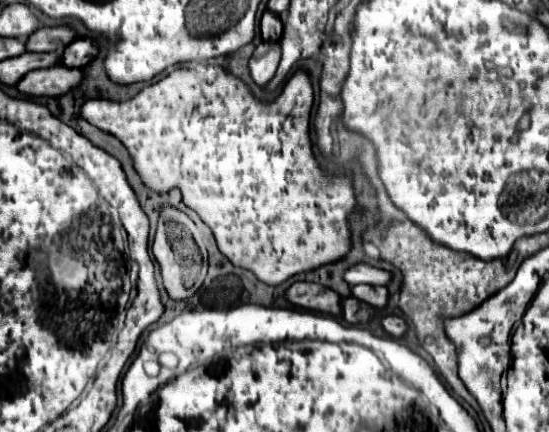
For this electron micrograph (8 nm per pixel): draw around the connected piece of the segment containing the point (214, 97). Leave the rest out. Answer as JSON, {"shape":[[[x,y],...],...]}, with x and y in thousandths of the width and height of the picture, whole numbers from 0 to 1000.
{"shape":[[[368,148],[368,153],[353,153],[353,157],[328,157],[317,162],[310,171],[302,171],[295,185],[288,185],[284,194],[266,199],[259,213],[251,213],[240,231],[233,236],[204,236],[204,231],[157,231],[146,245],[146,264],[157,282],[164,282],[168,292],[193,301],[200,310],[208,310],[215,324],[222,324],[222,333],[233,343],[237,361],[244,366],[244,389],[255,398],[262,426],[277,440],[288,444],[306,444],[313,431],[324,431],[332,440],[335,468],[339,477],[346,477],[364,505],[368,514],[390,537],[397,579],[426,611],[426,616],[441,616],[448,625],[459,625],[466,634],[470,648],[485,653],[485,657],[510,657],[517,648],[525,648],[536,634],[579,620],[587,611],[601,611],[612,606],[619,597],[627,597],[638,579],[638,528],[634,528],[634,495],[645,486],[648,463],[645,463],[645,440],[638,417],[619,417],[619,412],[594,412],[587,403],[587,394],[579,389],[579,375],[568,356],[568,324],[565,324],[565,301],[561,301],[561,282],[565,282],[565,255],[568,255],[568,236],[572,236],[572,218],[568,218],[568,194],[561,185],[557,167],[539,167],[521,199],[514,204],[514,218],[495,236],[474,236],[466,231],[452,199],[434,185],[430,176],[408,167],[397,153],[383,153],[383,148]]]}

